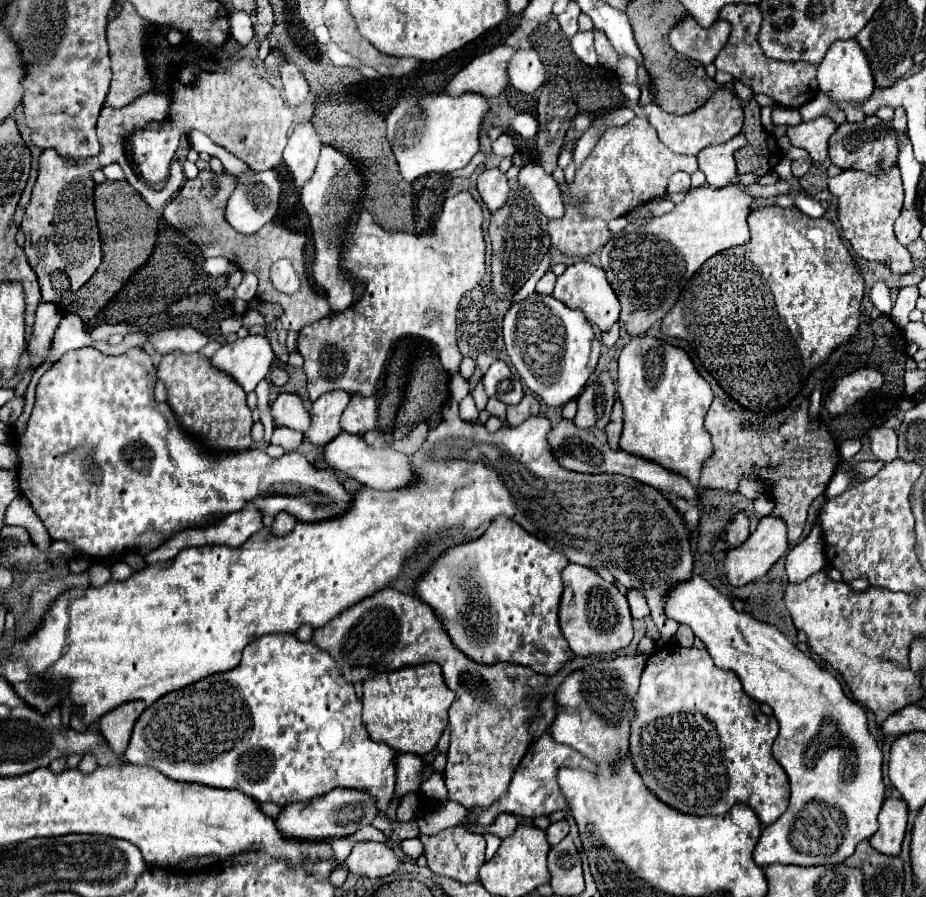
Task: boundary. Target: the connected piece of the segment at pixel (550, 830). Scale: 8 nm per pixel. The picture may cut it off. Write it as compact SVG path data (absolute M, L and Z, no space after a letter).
M562 820L562 822L554 822L546 828L546 838L548 838L548 844L550 846L556 846L562 838L566 838L568 834L568 824Z

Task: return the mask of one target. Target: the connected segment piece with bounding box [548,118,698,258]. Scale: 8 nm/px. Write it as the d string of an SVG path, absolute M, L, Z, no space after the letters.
M634 118L624 126L608 128L598 146L576 170L574 180L566 182L566 194L574 204L564 206L562 218L548 222L550 246L568 258L584 258L598 252L608 240L612 240L608 222L630 214L650 200L662 198L668 190L668 176L678 170L698 170L696 156L672 154L658 140L656 130L646 118Z

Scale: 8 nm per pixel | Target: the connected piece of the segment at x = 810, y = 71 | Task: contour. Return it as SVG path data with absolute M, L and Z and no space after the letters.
M730 4L720 10L720 20L728 20L732 24L732 34L728 38L728 44L720 50L720 54L714 60L716 70L730 72L738 82L748 86L754 94L766 94L772 100L776 100L780 106L786 108L800 108L806 102L810 102L818 94L816 84L816 64L808 62L780 62L764 56L758 34L762 24L762 12L756 4Z

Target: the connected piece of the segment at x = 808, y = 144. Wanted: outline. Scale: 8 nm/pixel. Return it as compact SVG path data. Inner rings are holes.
M820 116L808 124L790 126L786 136L792 146L804 148L814 162L822 162L828 156L828 138L836 130L836 124L828 116Z

